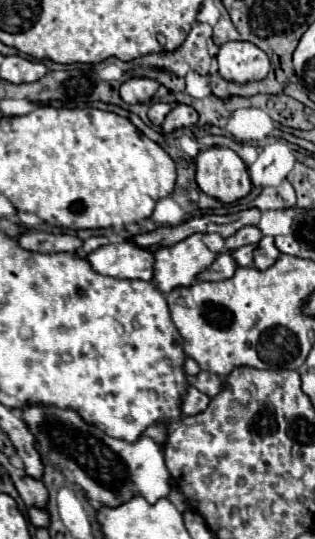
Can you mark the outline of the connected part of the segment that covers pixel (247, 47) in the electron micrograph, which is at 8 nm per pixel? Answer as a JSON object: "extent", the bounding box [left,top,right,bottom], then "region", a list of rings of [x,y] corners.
{"extent":[218,41,270,81],"region":[[[228,41],[220,47],[218,71],[228,81],[260,81],[270,71],[268,55],[250,41]]]}

